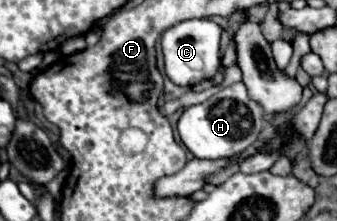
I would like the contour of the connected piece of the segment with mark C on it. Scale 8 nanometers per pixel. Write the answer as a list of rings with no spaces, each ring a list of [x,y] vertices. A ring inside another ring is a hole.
[[[205,18],[183,20],[183,22],[167,28],[161,36],[161,48],[163,48],[165,72],[167,72],[169,80],[183,88],[201,84],[203,80],[211,80],[221,66],[219,40],[221,40],[221,26],[211,20],[205,20]]]

